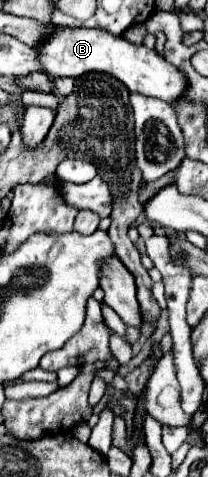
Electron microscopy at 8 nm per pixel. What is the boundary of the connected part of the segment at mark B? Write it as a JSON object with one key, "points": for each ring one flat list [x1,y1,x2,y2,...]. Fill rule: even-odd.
{"points":[[57,28,55,38,49,38,49,42,45,42,45,46,39,48,39,60,51,78,61,76,77,78,85,72,101,70,113,74,115,78,121,78,121,82,125,82,125,86,129,86,131,92,153,96,169,104,175,104,179,98,183,98,189,86,185,72,167,62,161,54,157,54,151,48,137,46,125,38,105,34,105,30]]}

